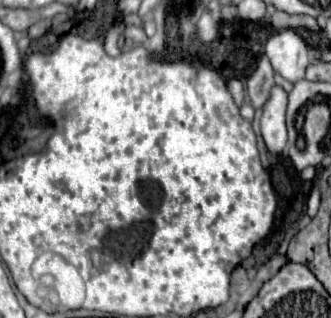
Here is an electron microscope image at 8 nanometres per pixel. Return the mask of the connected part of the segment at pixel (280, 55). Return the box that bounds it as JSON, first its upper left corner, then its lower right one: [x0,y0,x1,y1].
[266,28,310,82]

